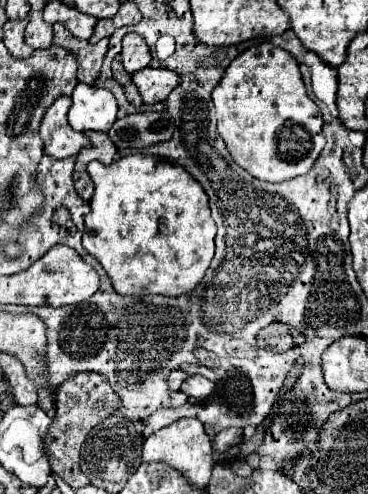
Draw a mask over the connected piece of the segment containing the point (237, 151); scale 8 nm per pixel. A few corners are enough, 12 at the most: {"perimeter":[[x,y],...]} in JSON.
{"perimeter":[[244,50],[212,90],[230,156],[286,182],[324,148],[296,58]]}

